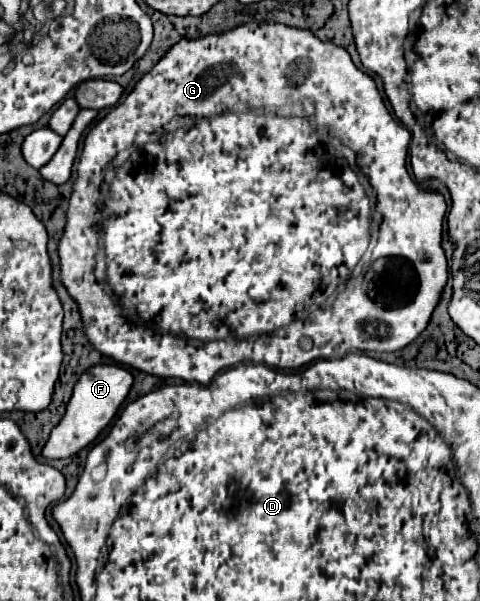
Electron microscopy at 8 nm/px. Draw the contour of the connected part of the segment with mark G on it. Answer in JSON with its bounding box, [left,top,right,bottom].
[59,21,447,385]

